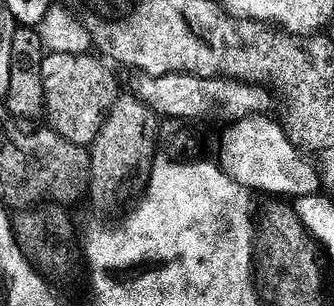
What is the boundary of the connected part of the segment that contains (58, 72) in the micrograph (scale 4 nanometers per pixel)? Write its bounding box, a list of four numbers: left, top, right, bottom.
[42,53,119,148]

